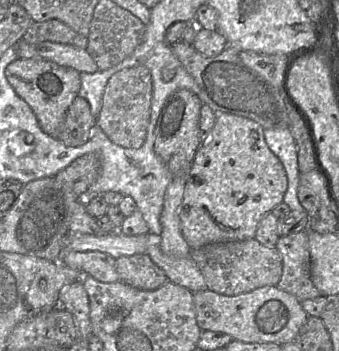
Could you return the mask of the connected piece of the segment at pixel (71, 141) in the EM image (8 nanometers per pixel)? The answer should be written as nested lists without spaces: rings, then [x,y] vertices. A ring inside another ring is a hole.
[[[77,96],[66,112],[57,139],[66,147],[80,147],[88,141],[94,125],[88,102]]]

